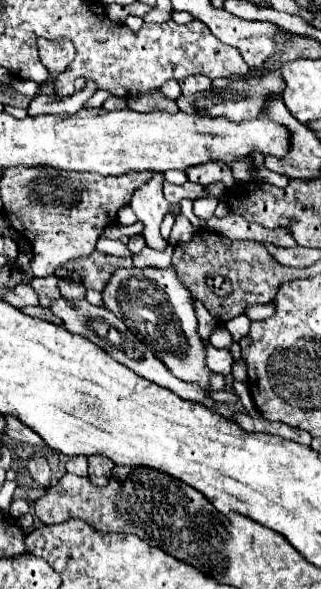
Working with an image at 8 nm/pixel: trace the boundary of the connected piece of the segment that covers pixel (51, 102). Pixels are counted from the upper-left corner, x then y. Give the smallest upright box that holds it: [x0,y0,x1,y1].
[29,81,97,115]

